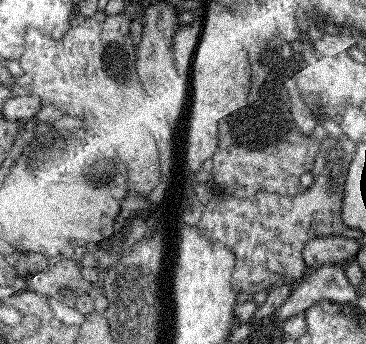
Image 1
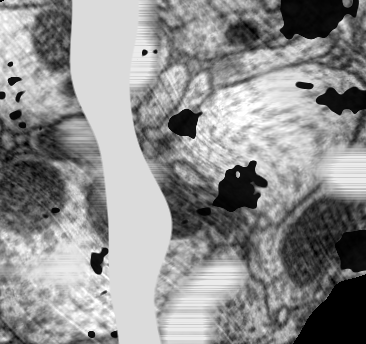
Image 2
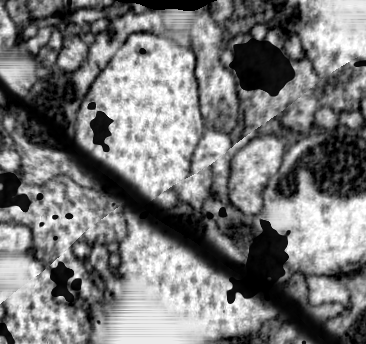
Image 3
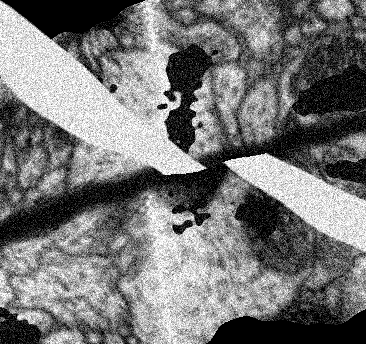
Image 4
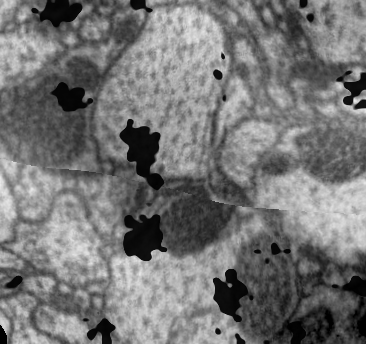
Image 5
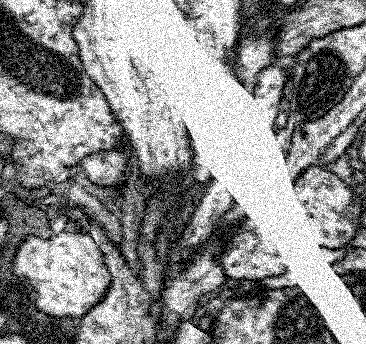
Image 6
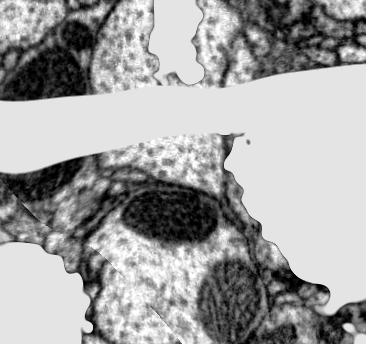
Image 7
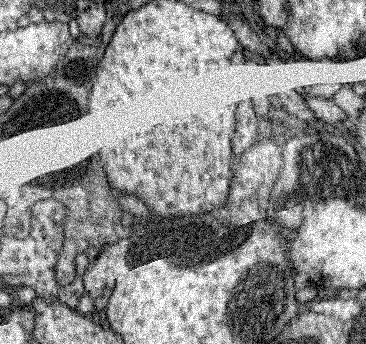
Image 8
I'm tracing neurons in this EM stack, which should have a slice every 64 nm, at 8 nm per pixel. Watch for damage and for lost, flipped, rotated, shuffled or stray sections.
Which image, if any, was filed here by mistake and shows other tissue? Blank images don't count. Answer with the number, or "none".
6

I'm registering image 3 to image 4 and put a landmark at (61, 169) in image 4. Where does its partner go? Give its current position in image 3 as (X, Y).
(93, 75)

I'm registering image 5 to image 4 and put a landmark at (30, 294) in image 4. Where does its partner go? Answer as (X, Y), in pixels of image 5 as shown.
(24, 239)

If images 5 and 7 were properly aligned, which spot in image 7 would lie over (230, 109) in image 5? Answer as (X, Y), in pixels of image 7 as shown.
(233, 78)

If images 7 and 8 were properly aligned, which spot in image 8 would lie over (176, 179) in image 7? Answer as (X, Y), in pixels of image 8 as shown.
(179, 211)

